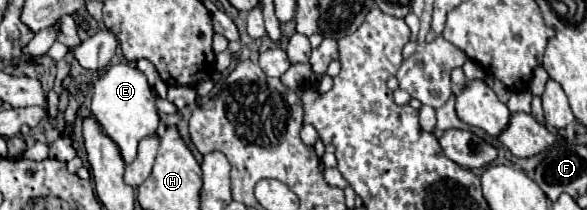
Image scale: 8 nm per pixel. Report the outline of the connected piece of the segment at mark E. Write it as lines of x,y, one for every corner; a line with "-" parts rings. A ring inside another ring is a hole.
126,62
110,64
106,72
102,72
94,82
92,114
100,122
102,130
120,146
126,164
130,164
136,158
140,140
144,136
154,134
160,120
154,104
154,92
146,82
146,76
136,66
130,66

